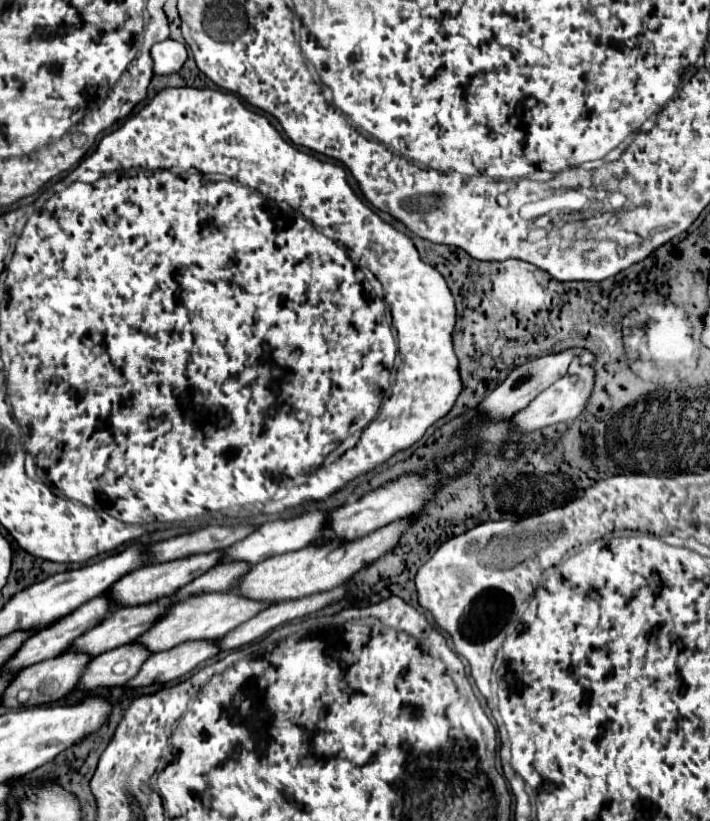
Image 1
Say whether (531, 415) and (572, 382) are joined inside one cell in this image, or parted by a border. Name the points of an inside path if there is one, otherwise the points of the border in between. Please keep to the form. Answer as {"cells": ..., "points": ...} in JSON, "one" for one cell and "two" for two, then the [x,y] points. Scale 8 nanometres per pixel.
{"cells":"one","points":[[554,402]]}

